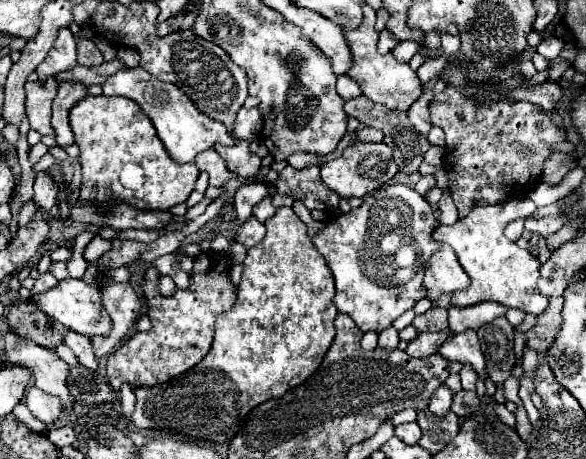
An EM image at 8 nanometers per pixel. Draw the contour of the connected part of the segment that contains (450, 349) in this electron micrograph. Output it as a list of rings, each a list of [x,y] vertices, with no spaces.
[[[465,331],[459,335],[453,335],[441,349],[439,353],[447,359],[447,361],[461,361],[461,363],[469,363],[475,373],[479,377],[487,377],[485,371],[485,357],[481,353],[481,345],[479,345],[479,337],[475,331]]]

